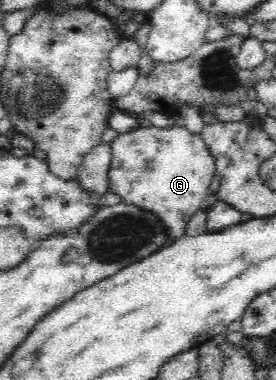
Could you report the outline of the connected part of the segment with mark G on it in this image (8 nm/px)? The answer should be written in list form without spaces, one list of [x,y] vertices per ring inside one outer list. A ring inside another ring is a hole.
[[[184,126],[139,127],[137,130],[119,134],[110,142],[111,162],[108,170],[109,188],[120,196],[122,202],[142,208],[154,215],[164,227],[164,232],[170,240],[186,235],[187,222],[195,215],[203,200],[207,198],[209,184],[216,174],[215,159],[213,159],[200,134],[189,132]]]

